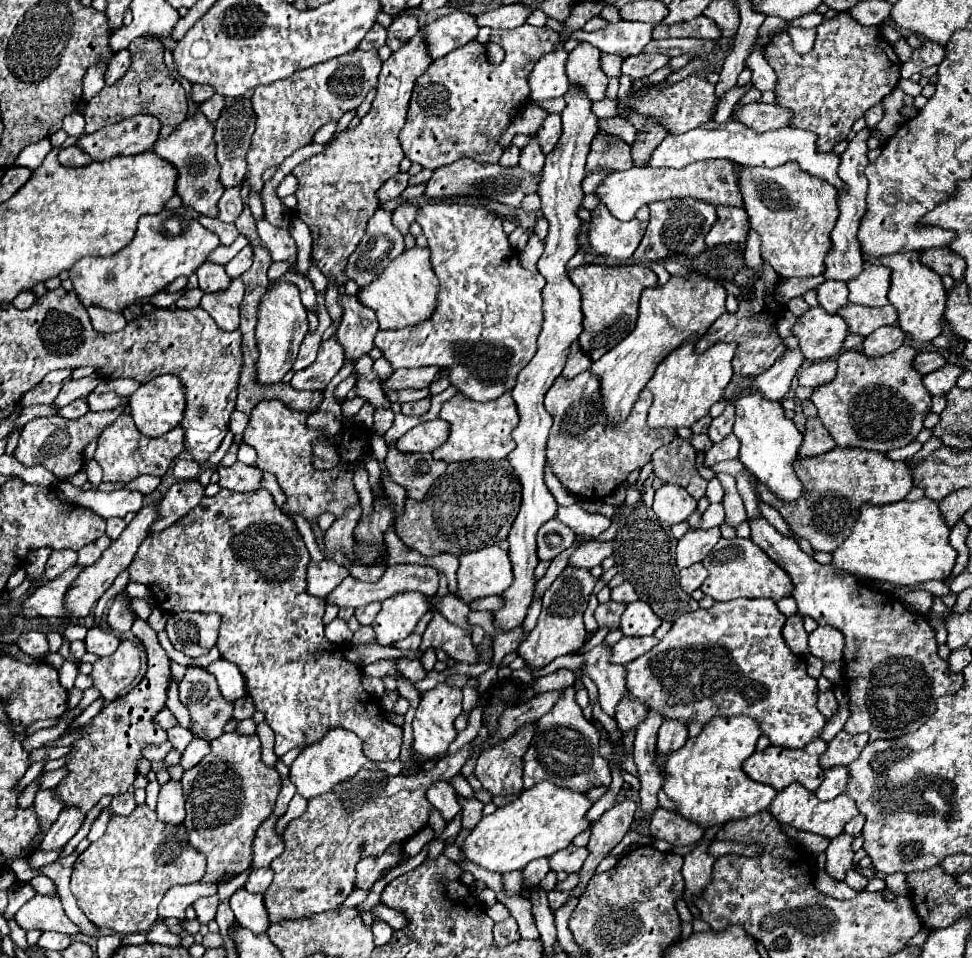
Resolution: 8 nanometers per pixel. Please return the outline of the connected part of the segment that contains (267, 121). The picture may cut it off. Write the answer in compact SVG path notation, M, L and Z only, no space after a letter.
M377 49L351 51L349 55L331 59L329 63L297 71L297 75L291 75L289 79L257 87L251 97L253 111L257 115L257 129L247 153L247 179L253 183L253 191L261 191L261 173L267 167L281 165L295 149L311 143L313 133L327 121L337 121L343 113L357 109L365 95L377 87L379 71L381 59L377 57Z

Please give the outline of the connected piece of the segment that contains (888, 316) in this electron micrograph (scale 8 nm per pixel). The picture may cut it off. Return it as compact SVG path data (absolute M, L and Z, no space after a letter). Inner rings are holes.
M847 303L841 311L837 311L837 315L845 319L851 333L861 335L861 337L867 337L869 333L873 333L875 329L879 329L883 325L897 323L897 311L891 305L873 309L873 307L865 307L865 305Z

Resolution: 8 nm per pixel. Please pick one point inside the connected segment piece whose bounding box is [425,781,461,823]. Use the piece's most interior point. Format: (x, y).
(441, 795)

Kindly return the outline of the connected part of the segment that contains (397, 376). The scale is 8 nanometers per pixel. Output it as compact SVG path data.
M419 367L419 369L395 369L387 381L381 381L383 393L401 391L401 389L423 389L429 387L433 377L439 373L437 367Z

